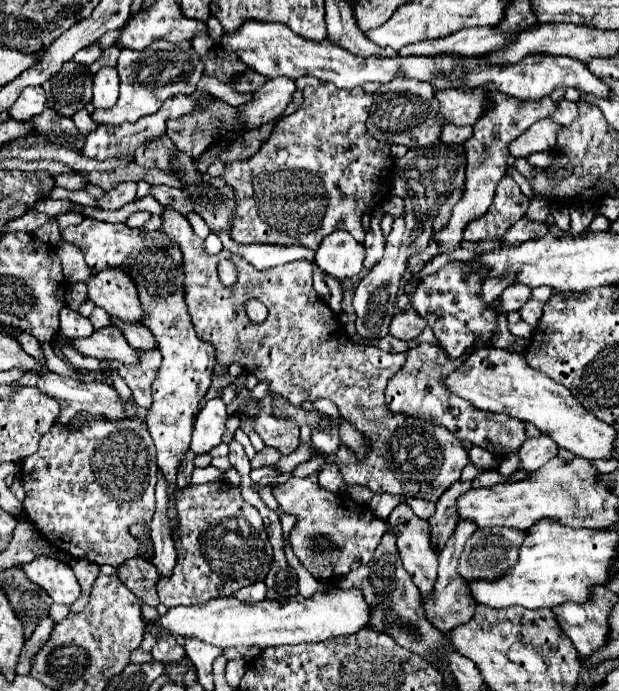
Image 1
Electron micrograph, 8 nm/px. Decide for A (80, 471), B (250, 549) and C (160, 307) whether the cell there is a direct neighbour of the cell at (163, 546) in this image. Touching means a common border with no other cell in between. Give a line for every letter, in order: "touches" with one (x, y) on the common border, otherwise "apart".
A: touches (154, 504)
B: touches (176, 560)
C: touches (166, 506)

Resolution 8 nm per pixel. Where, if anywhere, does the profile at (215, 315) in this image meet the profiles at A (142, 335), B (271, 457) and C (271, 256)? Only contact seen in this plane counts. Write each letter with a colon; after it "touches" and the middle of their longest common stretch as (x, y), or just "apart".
A: apart
B: touches (274, 448)
C: touches (264, 269)

